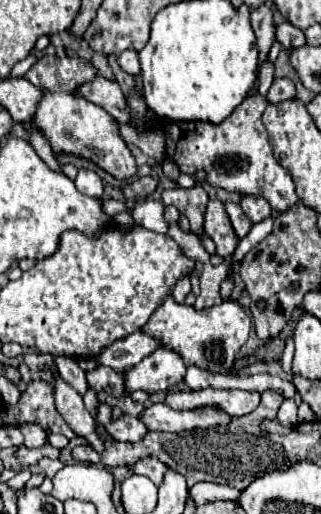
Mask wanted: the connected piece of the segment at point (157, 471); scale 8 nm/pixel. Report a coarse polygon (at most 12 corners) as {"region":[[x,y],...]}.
{"region":[[150,457],[132,465],[136,475],[150,477],[154,485],[162,483],[164,463]]}

